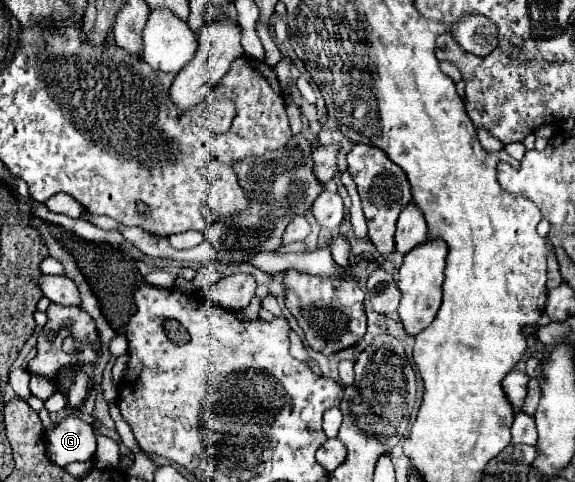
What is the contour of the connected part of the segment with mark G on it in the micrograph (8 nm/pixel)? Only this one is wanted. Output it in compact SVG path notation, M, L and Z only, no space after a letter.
M76 416L62 418L46 432L46 456L58 466L92 460L94 450L96 436L92 426Z

